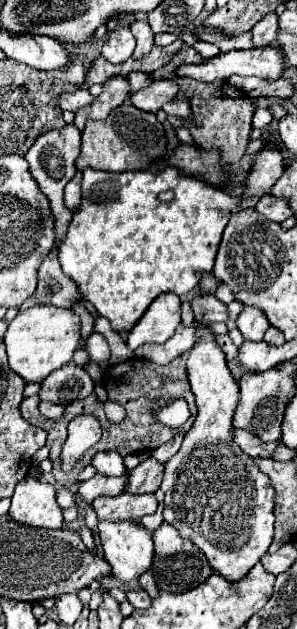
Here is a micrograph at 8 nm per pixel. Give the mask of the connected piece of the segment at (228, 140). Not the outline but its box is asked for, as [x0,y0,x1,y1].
[150,53,256,163]

